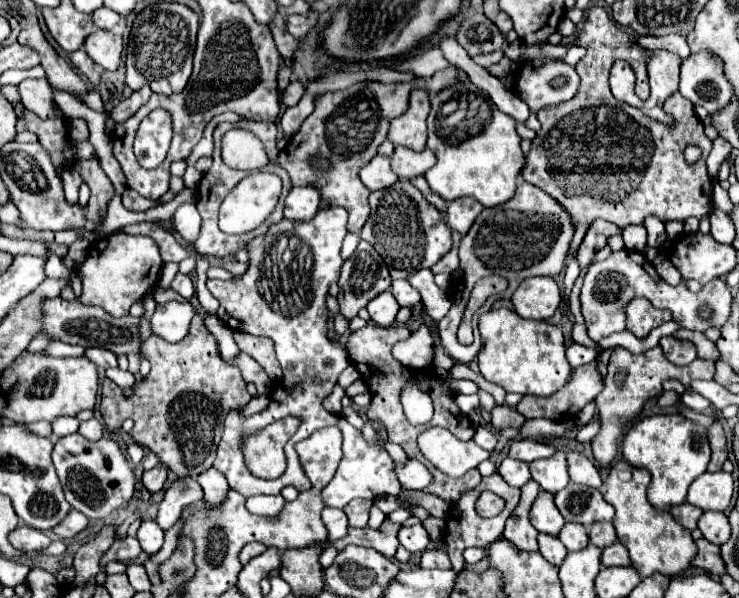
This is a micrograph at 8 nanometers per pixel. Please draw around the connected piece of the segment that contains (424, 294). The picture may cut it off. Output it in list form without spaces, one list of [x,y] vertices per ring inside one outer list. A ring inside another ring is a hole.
[[[429,269],[417,271],[415,275],[408,277],[408,281],[415,289],[419,289],[427,317],[433,321],[441,321],[447,315],[453,299],[445,289],[439,289],[433,283],[433,273]]]

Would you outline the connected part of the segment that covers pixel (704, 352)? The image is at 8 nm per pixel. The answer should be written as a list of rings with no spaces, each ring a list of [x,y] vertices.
[[[675,331],[673,335],[675,335],[677,339],[687,339],[687,341],[691,341],[691,343],[697,347],[697,357],[701,357],[701,359],[711,359],[711,361],[715,361],[717,355],[719,355],[715,343],[711,343],[709,339],[705,339],[703,333],[697,333],[697,331]]]

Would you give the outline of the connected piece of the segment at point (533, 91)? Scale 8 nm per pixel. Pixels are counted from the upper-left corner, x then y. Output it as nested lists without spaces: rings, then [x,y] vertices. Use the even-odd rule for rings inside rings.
[[[537,55],[533,59],[523,61],[515,85],[517,95],[529,105],[531,113],[537,113],[539,109],[549,105],[571,101],[577,89],[579,89],[579,75],[575,73],[575,69],[547,55]],[[559,75],[567,77],[567,85],[563,89],[553,89],[551,81]]]

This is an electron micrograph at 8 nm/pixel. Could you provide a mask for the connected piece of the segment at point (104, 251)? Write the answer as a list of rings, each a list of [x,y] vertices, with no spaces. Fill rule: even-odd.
[[[117,233],[95,241],[89,247],[87,259],[79,265],[79,271],[83,275],[83,293],[79,301],[83,305],[101,307],[113,317],[123,317],[129,313],[129,307],[157,283],[161,265],[163,261],[159,255],[159,247],[151,237]]]

